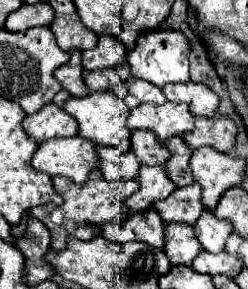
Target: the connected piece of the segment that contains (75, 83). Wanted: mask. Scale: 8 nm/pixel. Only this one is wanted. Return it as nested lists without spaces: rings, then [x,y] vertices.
[[[70,51],[70,61],[54,71],[56,81],[62,85],[64,91],[68,91],[72,97],[86,97],[90,91],[82,79],[82,63],[80,63],[80,51]]]

